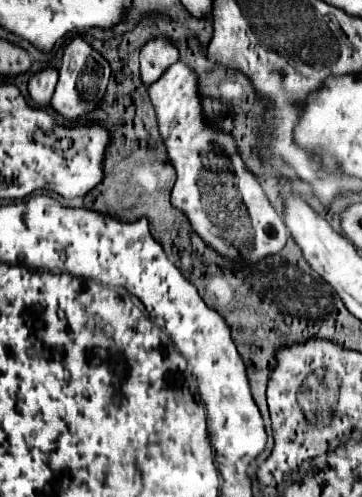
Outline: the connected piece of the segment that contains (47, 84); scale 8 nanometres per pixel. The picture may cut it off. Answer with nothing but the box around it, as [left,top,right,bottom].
[29,66,57,104]

